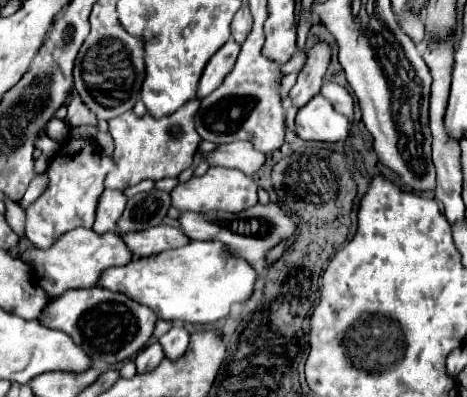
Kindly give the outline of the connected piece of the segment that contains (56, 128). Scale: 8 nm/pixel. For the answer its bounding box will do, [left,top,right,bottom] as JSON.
[45,116,70,142]

